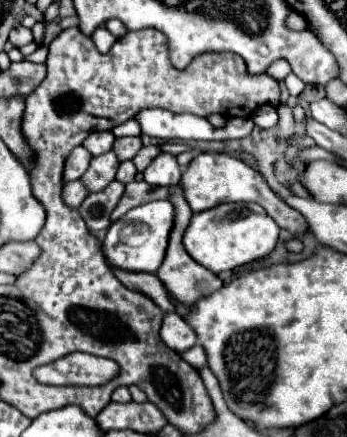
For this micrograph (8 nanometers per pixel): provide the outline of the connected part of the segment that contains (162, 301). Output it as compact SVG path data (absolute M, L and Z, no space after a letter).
M114 269L114 275L132 291L140 291L148 297L152 297L152 301L162 309L162 311L176 311L176 305L172 301L172 295L168 293L168 289L164 287L164 283L152 275L152 273L130 273L130 271L120 271Z

